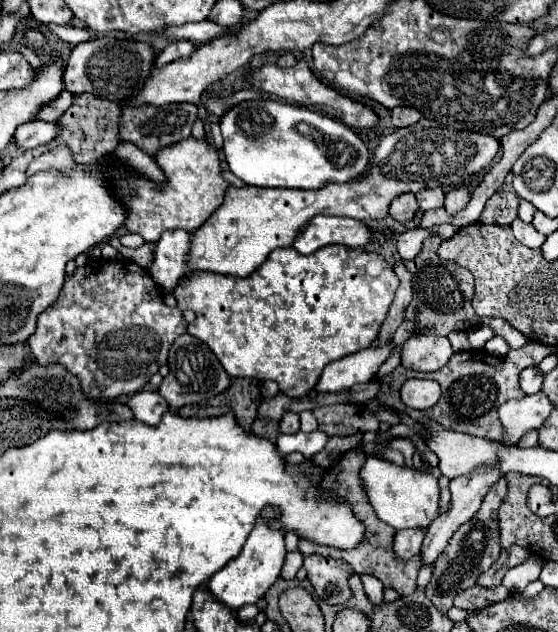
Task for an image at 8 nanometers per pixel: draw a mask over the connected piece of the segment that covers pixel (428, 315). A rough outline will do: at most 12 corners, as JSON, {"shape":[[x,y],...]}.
{"shape":[[440,236],[406,260],[414,298],[404,320],[448,336],[488,324],[510,348],[528,338],[502,318],[472,310],[474,276],[442,260]]}

